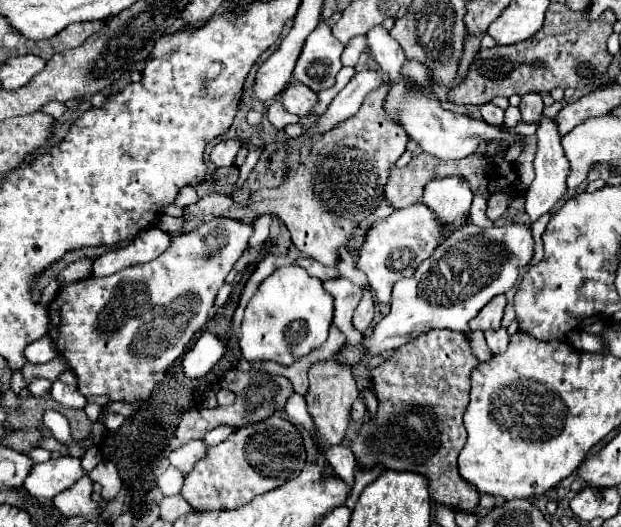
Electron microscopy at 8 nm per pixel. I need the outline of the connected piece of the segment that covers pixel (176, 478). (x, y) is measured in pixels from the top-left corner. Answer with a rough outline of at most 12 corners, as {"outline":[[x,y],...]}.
{"outline":[[170,465],[156,479],[164,495],[178,495],[184,474]]}

